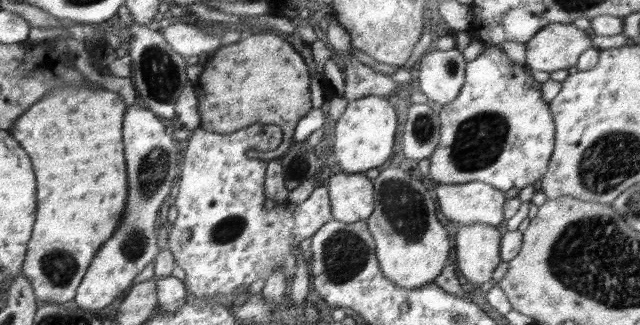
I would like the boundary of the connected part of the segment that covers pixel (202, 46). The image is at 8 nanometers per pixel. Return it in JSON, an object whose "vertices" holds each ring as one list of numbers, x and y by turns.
{"vertices":[[171,22,168,27,163,28,162,34,172,50,184,57,198,55,198,52,212,52,222,46,221,38,208,36,202,32,202,28,198,30,196,25,190,23]]}

